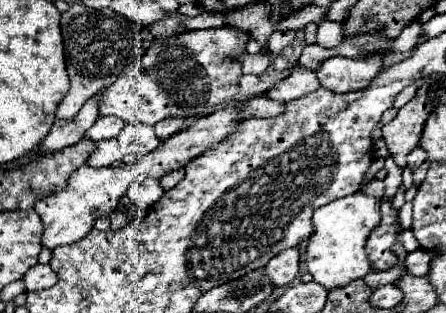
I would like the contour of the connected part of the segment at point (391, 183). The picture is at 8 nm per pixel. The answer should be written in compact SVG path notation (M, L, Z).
M389 156L387 158L387 178L385 178L385 196L383 198L389 198L393 200L393 196L397 194L397 188L401 186L401 168L395 164L395 160Z

